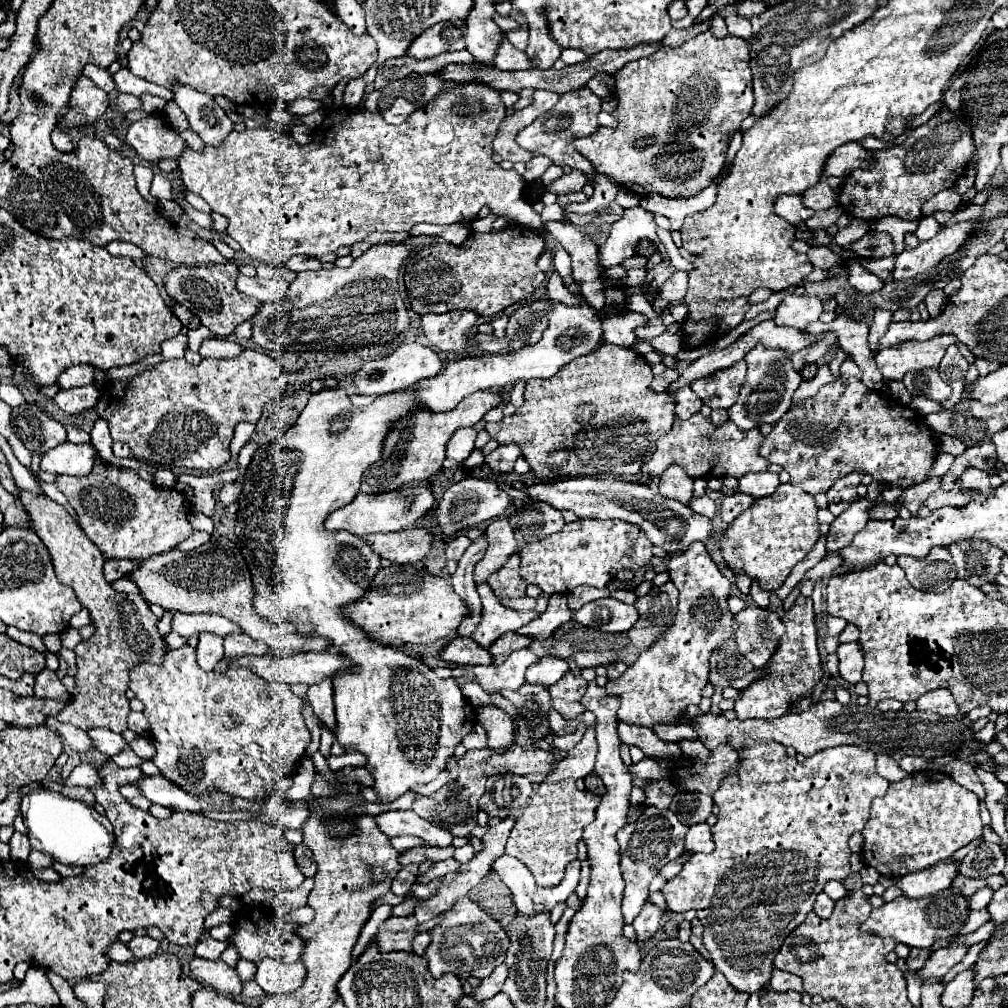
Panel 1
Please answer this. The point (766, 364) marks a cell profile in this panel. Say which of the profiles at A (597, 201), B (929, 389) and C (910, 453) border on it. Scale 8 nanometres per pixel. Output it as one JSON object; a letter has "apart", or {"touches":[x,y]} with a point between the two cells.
{"A":"apart","B":"apart","C":{"touches":[783,415]}}

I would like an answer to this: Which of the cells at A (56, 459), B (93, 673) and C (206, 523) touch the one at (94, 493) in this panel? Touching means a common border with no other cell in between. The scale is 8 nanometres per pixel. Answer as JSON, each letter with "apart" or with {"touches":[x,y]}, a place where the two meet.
{"A":{"touches":[77,475]},"B":{"touches":[92,541]},"C":{"touches":[189,520]}}

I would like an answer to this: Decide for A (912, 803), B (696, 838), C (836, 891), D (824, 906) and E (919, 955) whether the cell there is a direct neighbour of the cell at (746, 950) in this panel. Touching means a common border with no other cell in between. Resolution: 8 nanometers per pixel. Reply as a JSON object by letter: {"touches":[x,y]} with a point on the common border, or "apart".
{"A":{"touches":[870,806]},"B":{"touches":[713,842]},"C":{"touches":[829,880]},"D":{"touches":[815,900]},"E":"apart"}

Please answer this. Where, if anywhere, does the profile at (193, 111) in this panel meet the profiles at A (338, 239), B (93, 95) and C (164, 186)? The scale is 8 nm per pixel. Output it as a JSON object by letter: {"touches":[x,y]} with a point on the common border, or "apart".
{"A":{"touches":[222,142]},"B":"apart","C":"apart"}

